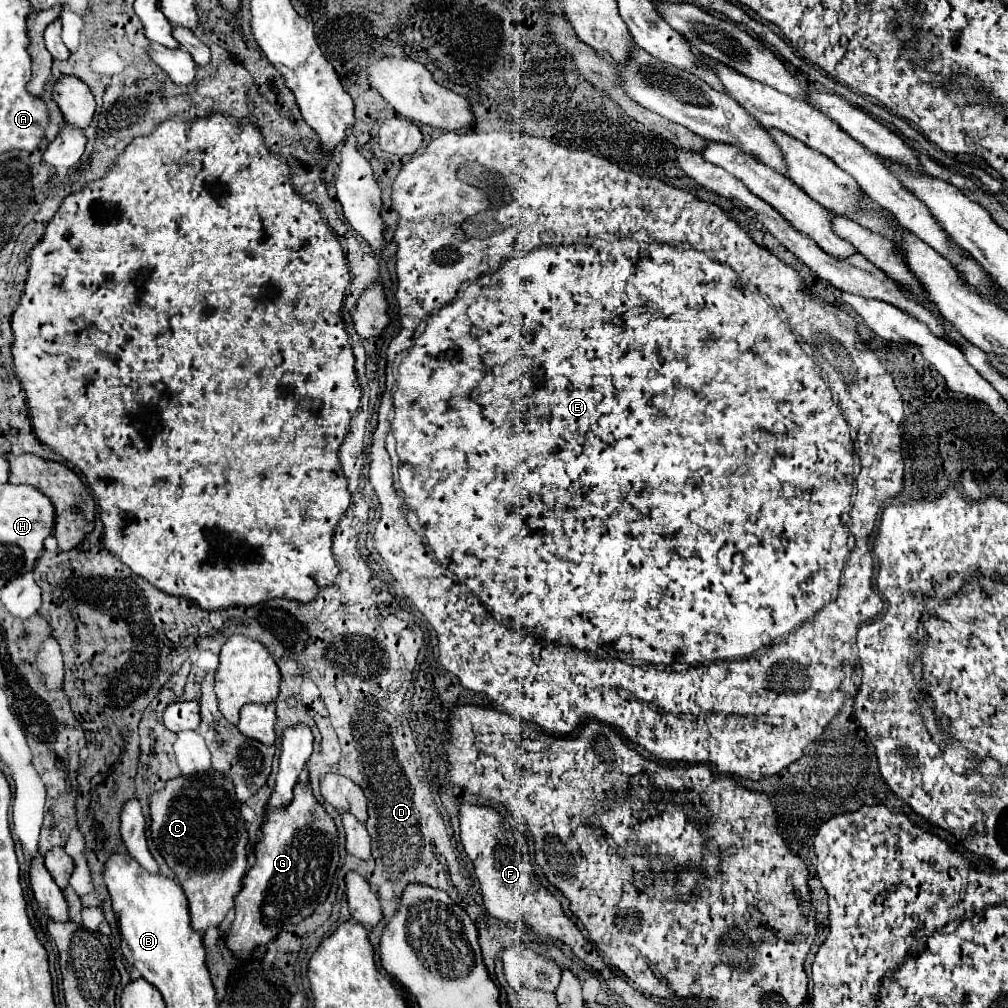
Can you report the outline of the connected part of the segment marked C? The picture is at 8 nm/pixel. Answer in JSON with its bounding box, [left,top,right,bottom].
[150,773,248,933]

